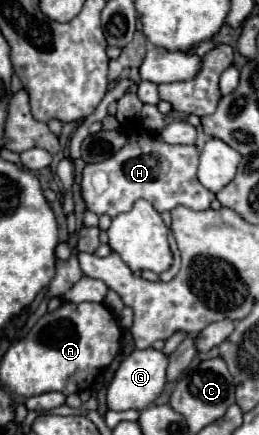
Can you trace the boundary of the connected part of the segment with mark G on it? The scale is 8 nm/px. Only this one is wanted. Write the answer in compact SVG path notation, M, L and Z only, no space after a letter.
M153 347L135 349L129 357L123 359L119 369L115 371L111 385L107 387L107 407L113 411L127 411L127 409L143 411L145 407L149 407L165 389L167 365L169 357L163 351L157 351Z

